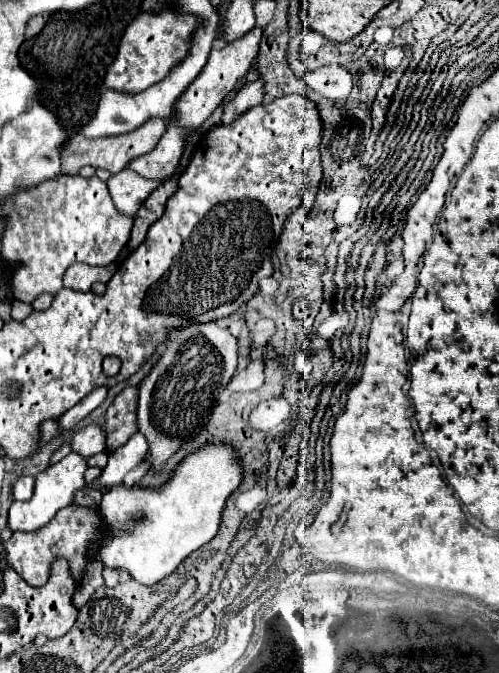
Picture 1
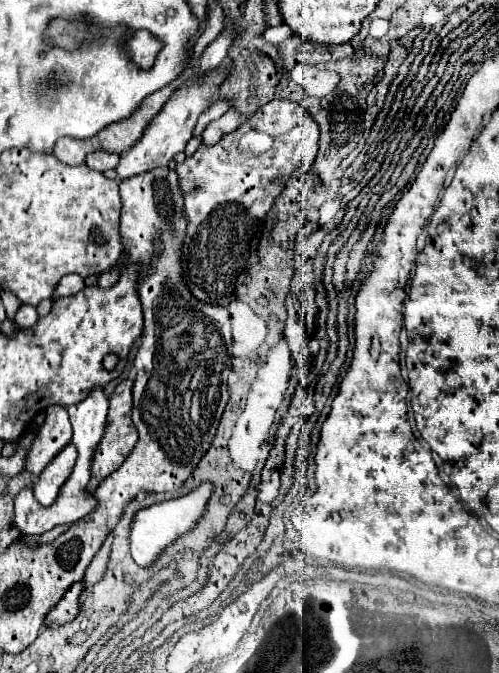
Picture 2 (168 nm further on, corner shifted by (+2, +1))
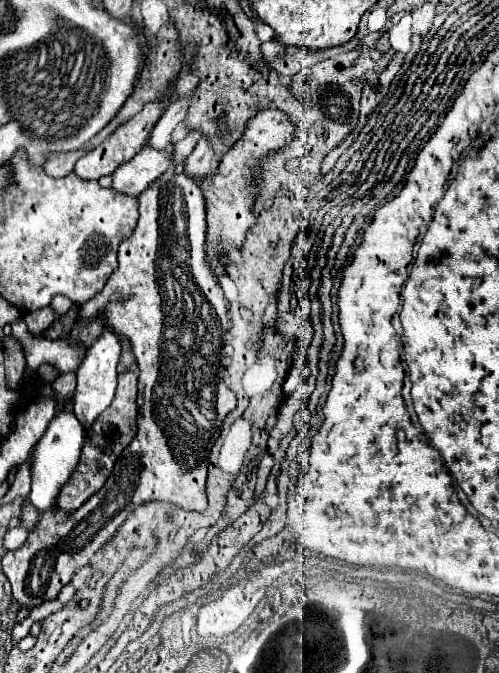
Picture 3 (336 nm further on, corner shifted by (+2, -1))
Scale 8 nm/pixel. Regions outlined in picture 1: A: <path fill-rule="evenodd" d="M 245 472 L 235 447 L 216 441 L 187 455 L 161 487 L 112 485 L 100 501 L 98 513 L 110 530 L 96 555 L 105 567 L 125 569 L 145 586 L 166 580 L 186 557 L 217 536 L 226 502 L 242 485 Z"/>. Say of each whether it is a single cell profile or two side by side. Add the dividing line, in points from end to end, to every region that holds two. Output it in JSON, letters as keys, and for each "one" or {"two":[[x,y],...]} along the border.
{"A":"one"}

